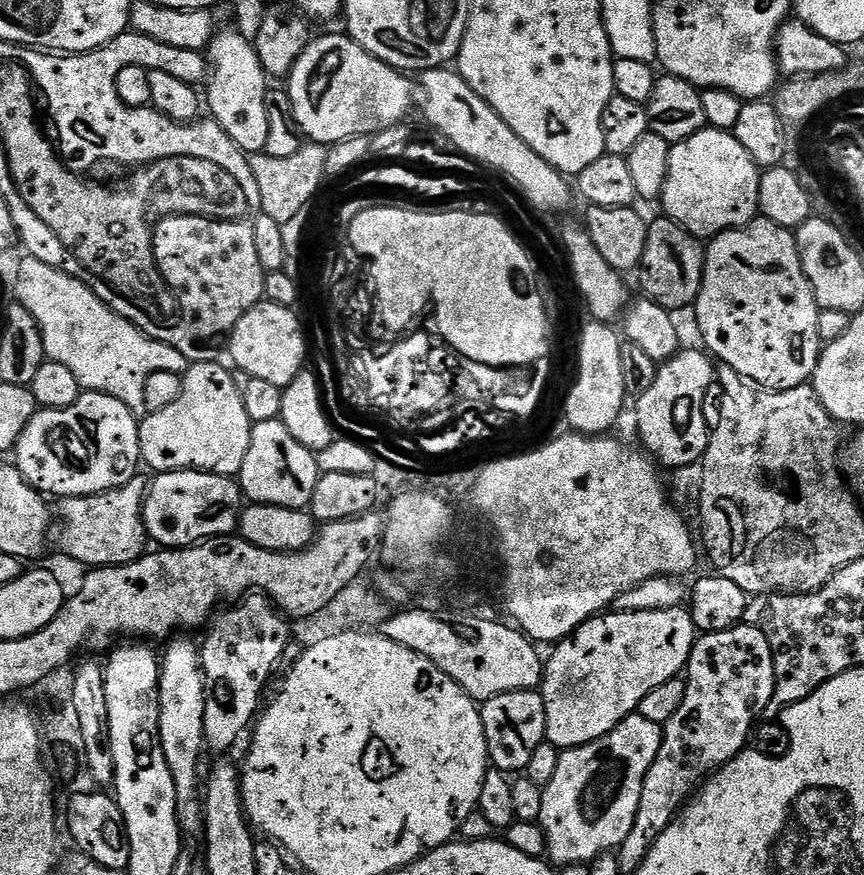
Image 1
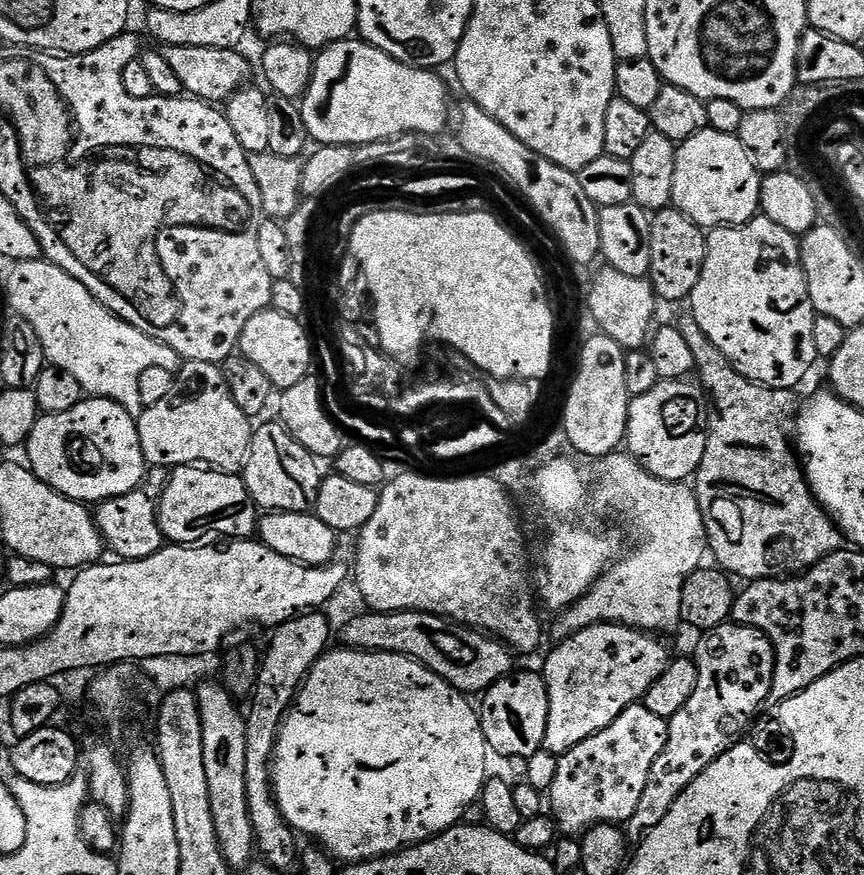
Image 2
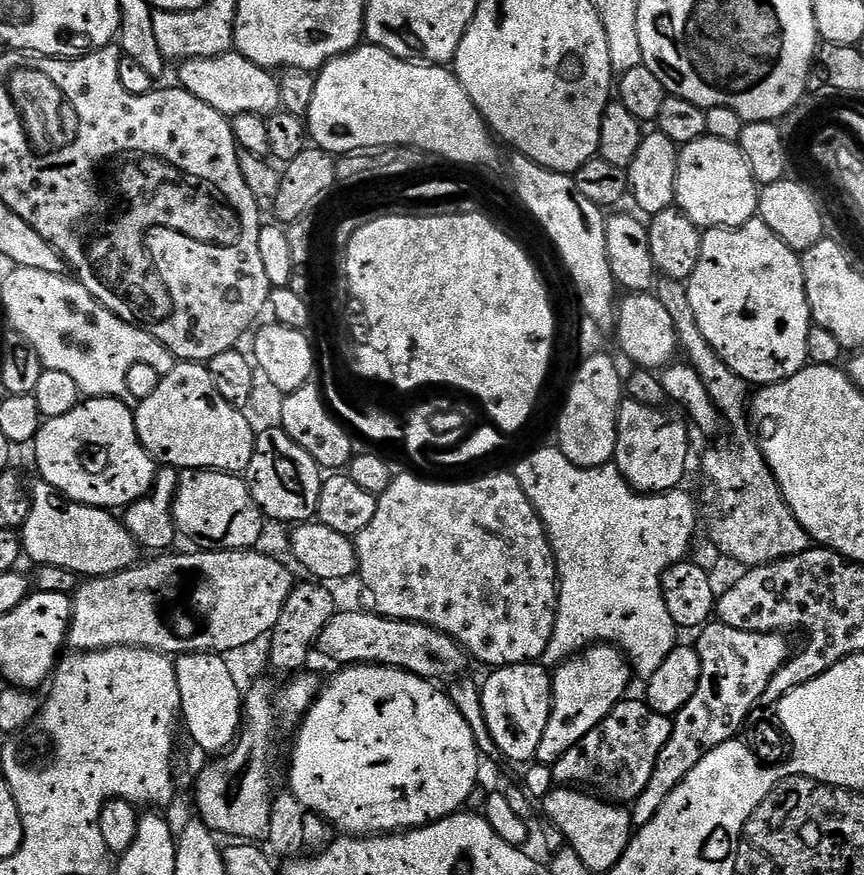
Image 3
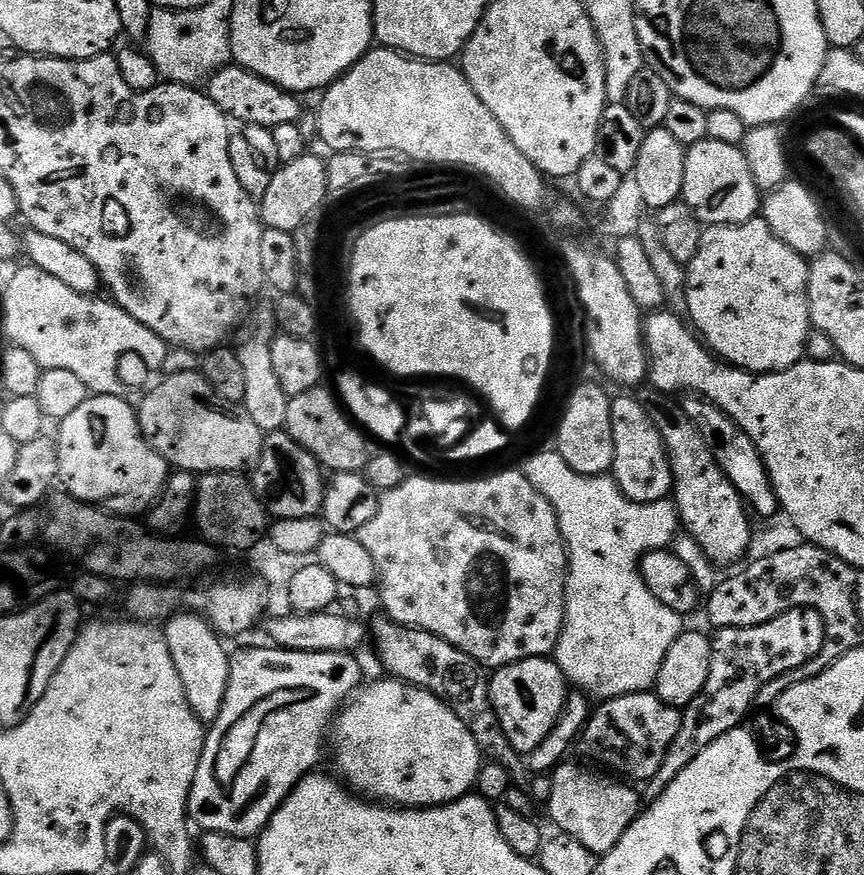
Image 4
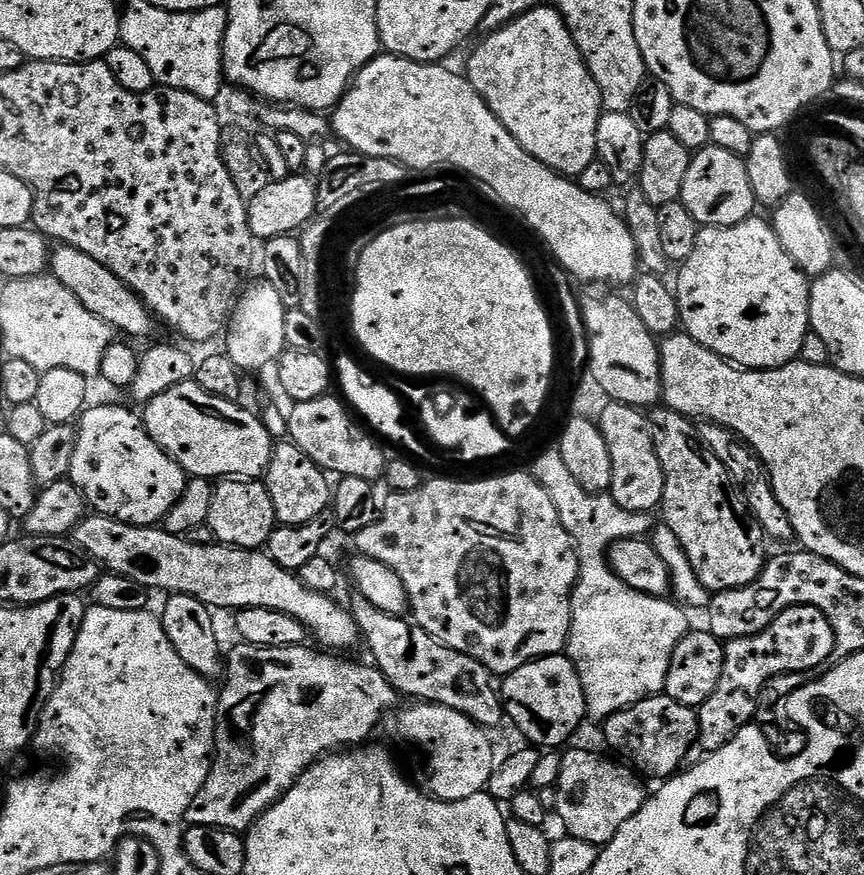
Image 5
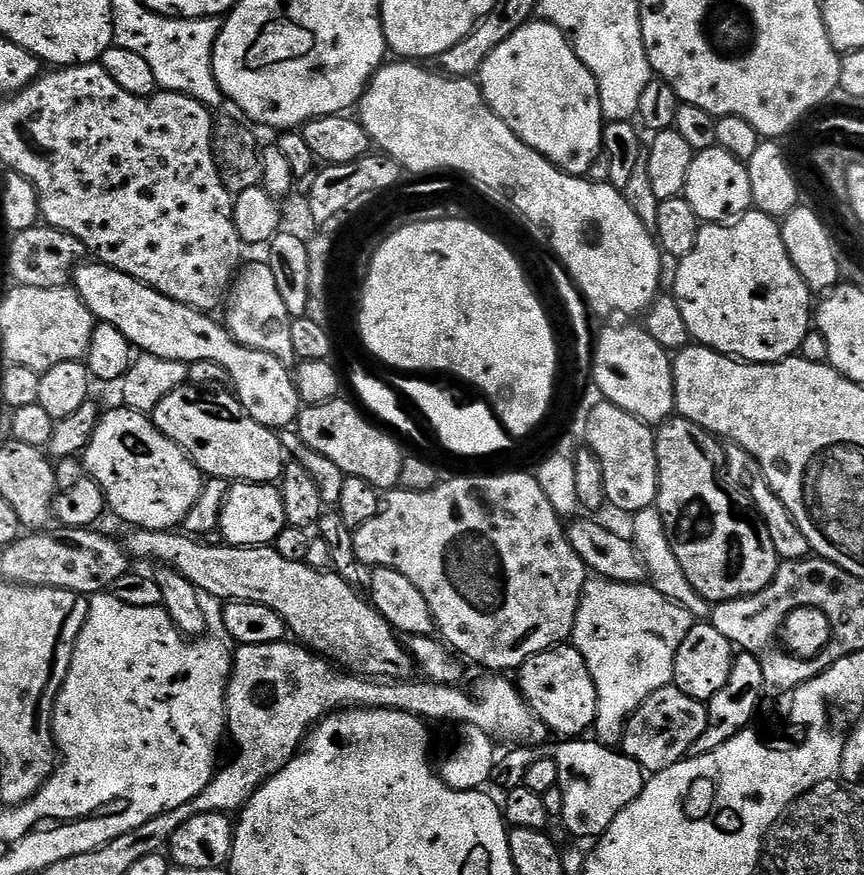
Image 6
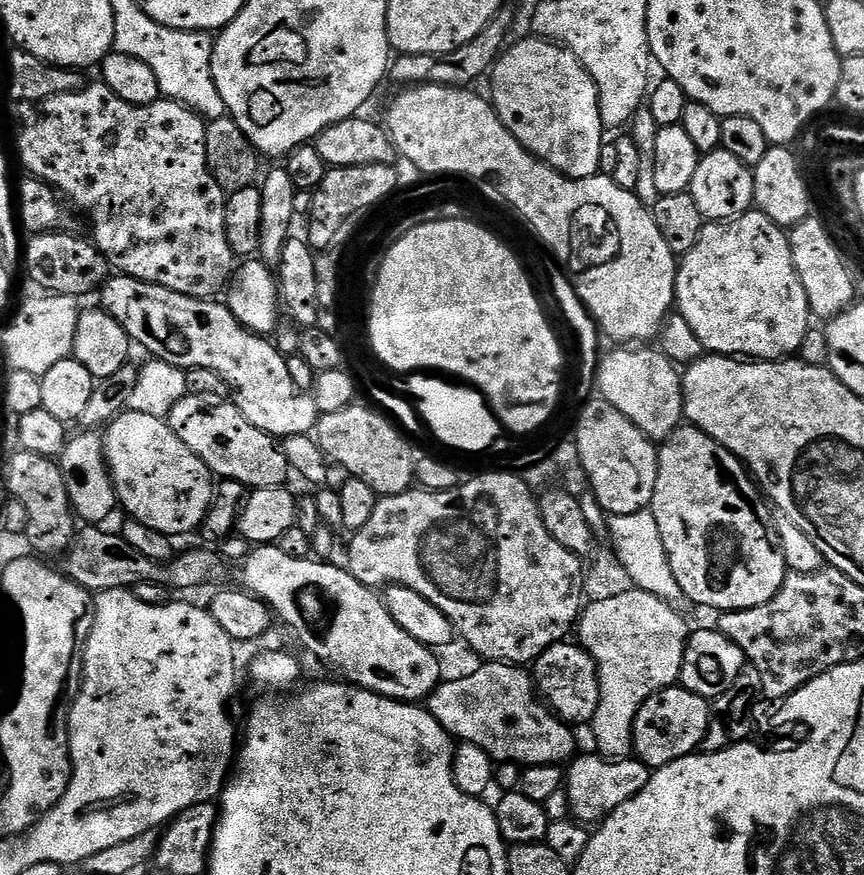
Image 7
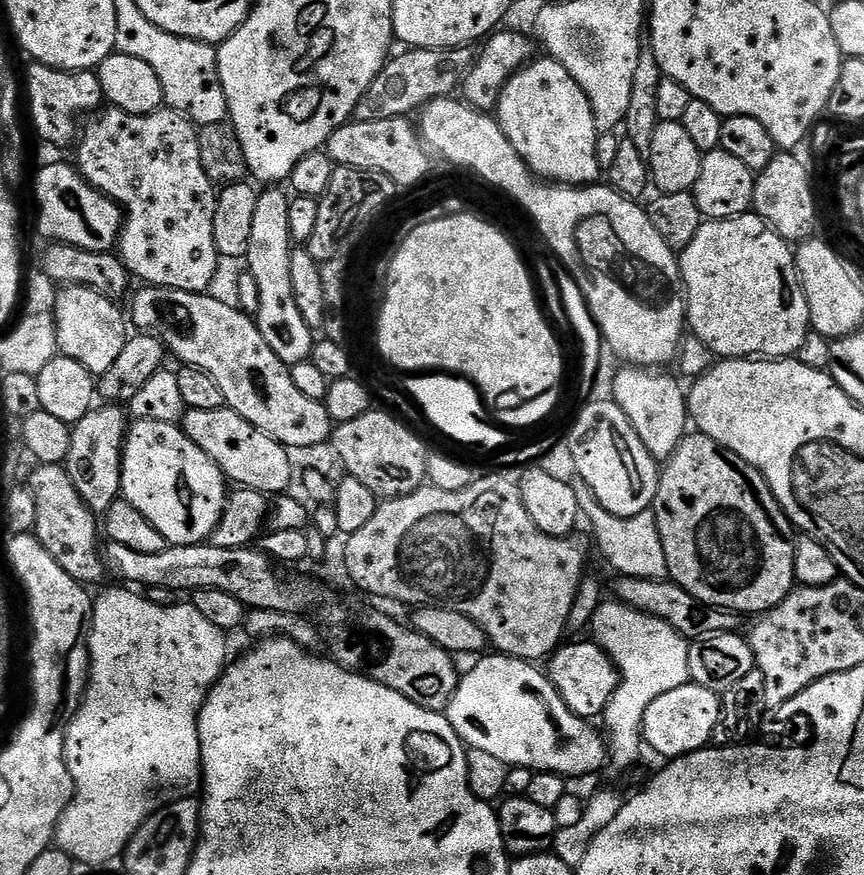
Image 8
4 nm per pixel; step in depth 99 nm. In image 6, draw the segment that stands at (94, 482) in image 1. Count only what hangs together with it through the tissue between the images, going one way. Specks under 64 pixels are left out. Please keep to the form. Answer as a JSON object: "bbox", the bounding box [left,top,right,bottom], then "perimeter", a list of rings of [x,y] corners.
{"bbox":[82,406,205,532],"perimeter":[[[118,406],[113,412],[105,411],[98,426],[82,453],[84,469],[98,482],[104,495],[104,503],[109,513],[113,512],[120,520],[132,524],[133,529],[145,532],[167,532],[181,527],[190,514],[190,506],[198,502],[205,477],[196,463],[184,453],[166,434],[157,430],[156,425],[145,413],[132,408]]]}

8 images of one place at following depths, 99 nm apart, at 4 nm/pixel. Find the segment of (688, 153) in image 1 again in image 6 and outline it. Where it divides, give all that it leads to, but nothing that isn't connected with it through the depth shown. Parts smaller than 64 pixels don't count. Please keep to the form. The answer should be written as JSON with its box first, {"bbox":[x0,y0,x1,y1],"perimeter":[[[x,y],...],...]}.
{"bbox":[682,147,753,224],"perimeter":[[[718,147],[697,152],[690,162],[690,174],[686,174],[682,195],[690,206],[694,206],[694,214],[698,214],[704,224],[726,224],[739,220],[753,207],[747,163]]]}

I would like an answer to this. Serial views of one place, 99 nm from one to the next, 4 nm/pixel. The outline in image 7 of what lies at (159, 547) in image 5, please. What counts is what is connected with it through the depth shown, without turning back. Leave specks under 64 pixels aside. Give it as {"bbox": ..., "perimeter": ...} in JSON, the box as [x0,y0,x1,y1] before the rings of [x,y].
{"bbox":[239,546,441,702],"perimeter":[[[256,546],[251,549],[252,553],[249,554],[248,557],[245,558],[244,560],[244,565],[241,566],[240,568],[240,580],[239,583],[243,585],[247,591],[251,592],[252,595],[258,597],[260,600],[264,601],[265,604],[268,605],[269,608],[272,609],[273,613],[278,617],[279,623],[280,620],[282,623],[285,624],[286,627],[292,628],[292,632],[294,635],[297,636],[298,639],[301,640],[302,643],[304,643],[304,648],[308,652],[313,652],[314,655],[317,656],[318,659],[320,660],[325,660],[326,663],[329,664],[330,667],[333,668],[334,671],[336,672],[341,672],[343,679],[347,681],[349,684],[355,684],[357,688],[364,688],[366,689],[367,692],[377,692],[378,695],[380,696],[389,696],[391,700],[402,700],[405,702],[424,702],[427,701],[428,697],[432,695],[432,692],[434,689],[438,687],[438,685],[441,684],[441,679],[439,676],[439,670],[438,670],[438,661],[434,654],[432,653],[432,649],[426,647],[425,644],[422,642],[418,642],[418,638],[410,638],[410,634],[406,634],[406,630],[402,630],[402,626],[398,626],[398,622],[394,622],[394,618],[390,618],[390,610],[386,610],[386,606],[384,605],[383,599],[373,589],[366,587],[365,584],[362,582],[358,582],[358,578],[354,578],[352,576],[352,573],[348,571],[347,567],[341,566],[340,568],[336,564],[328,564],[332,562],[325,562],[323,559],[320,558],[305,558],[302,556],[287,556],[286,553],[279,547],[279,546]]]}

